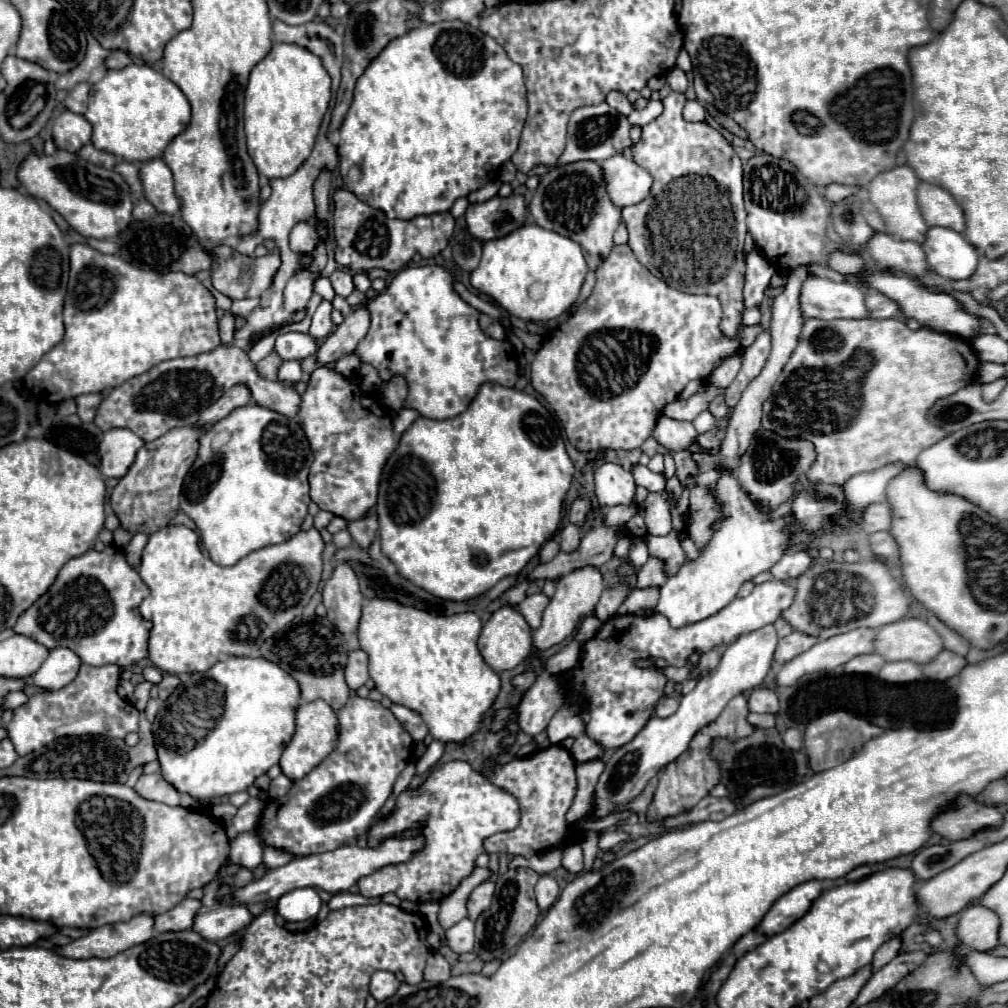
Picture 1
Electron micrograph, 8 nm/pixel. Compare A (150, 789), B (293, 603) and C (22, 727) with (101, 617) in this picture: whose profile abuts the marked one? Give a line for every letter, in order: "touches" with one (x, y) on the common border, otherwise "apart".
A: apart
B: touches (142, 615)
C: touches (103, 664)

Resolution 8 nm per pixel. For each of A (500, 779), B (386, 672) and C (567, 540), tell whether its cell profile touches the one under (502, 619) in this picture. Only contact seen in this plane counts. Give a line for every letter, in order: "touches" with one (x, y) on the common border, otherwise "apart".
A: apart
B: touches (482, 655)
C: apart

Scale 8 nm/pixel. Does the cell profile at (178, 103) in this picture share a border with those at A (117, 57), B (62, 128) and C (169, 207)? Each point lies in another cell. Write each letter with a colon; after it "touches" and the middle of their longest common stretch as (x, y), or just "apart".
A: touches (119, 68)
B: touches (90, 126)
C: touches (151, 160)

